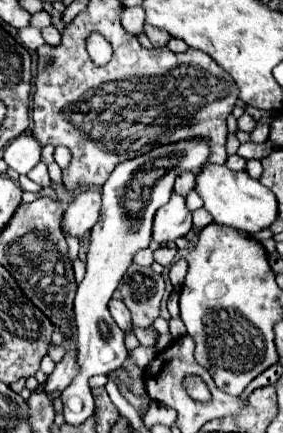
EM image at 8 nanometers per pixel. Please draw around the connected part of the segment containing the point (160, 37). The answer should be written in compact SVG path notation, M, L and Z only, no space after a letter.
M145 25L145 35L149 37L149 41L151 41L153 47L165 47L167 41L171 39L165 31L159 31L159 29L151 27L151 25Z

